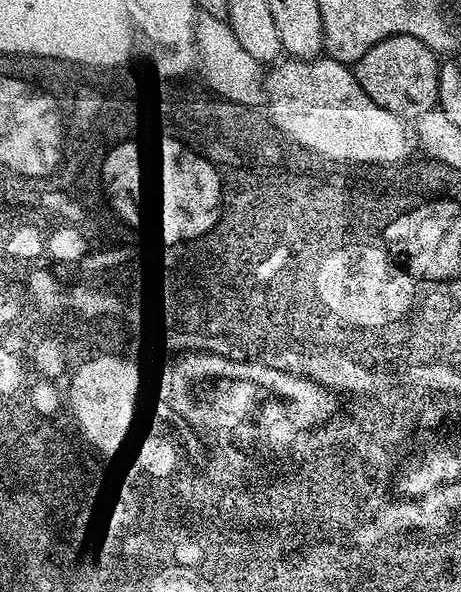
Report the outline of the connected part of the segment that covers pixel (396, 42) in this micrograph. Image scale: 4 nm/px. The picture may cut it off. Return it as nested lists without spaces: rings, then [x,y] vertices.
[[[391,35],[378,41],[354,64],[359,90],[369,104],[402,118],[415,120],[437,106],[440,97],[440,65],[437,52],[413,35]]]

